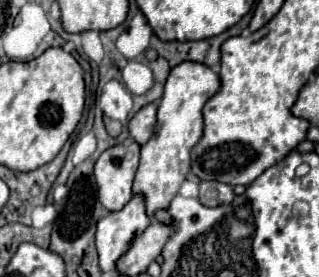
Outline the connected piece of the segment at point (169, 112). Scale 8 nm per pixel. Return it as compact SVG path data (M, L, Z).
M180 63L172 69L164 85L164 95L158 107L158 123L154 137L142 147L140 167L132 185L134 195L142 195L146 203L146 213L154 221L154 213L168 209L170 201L178 193L182 181L190 173L190 151L202 137L202 107L220 89L220 77L210 67L200 67L200 63Z

